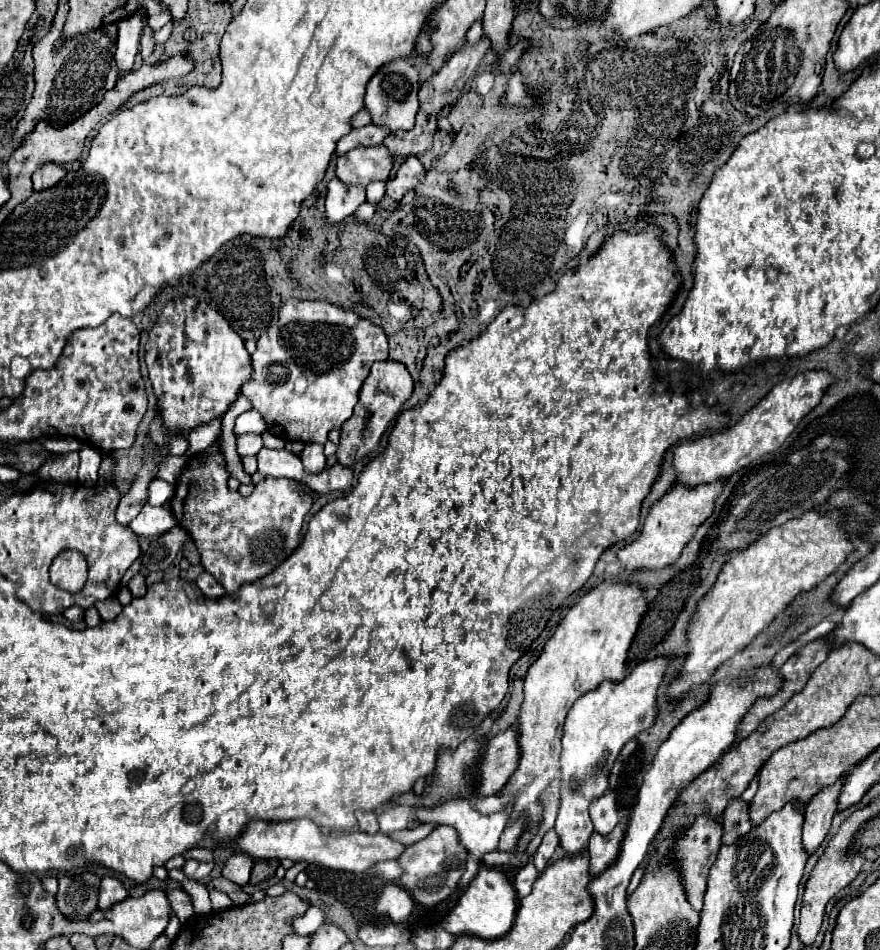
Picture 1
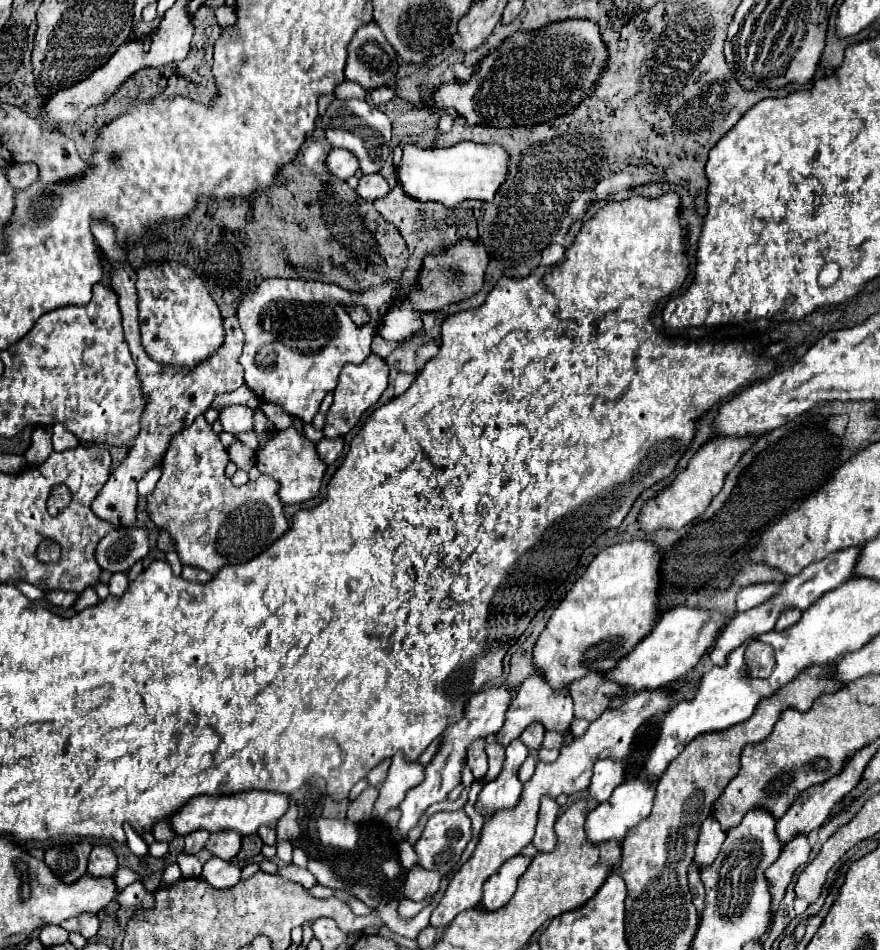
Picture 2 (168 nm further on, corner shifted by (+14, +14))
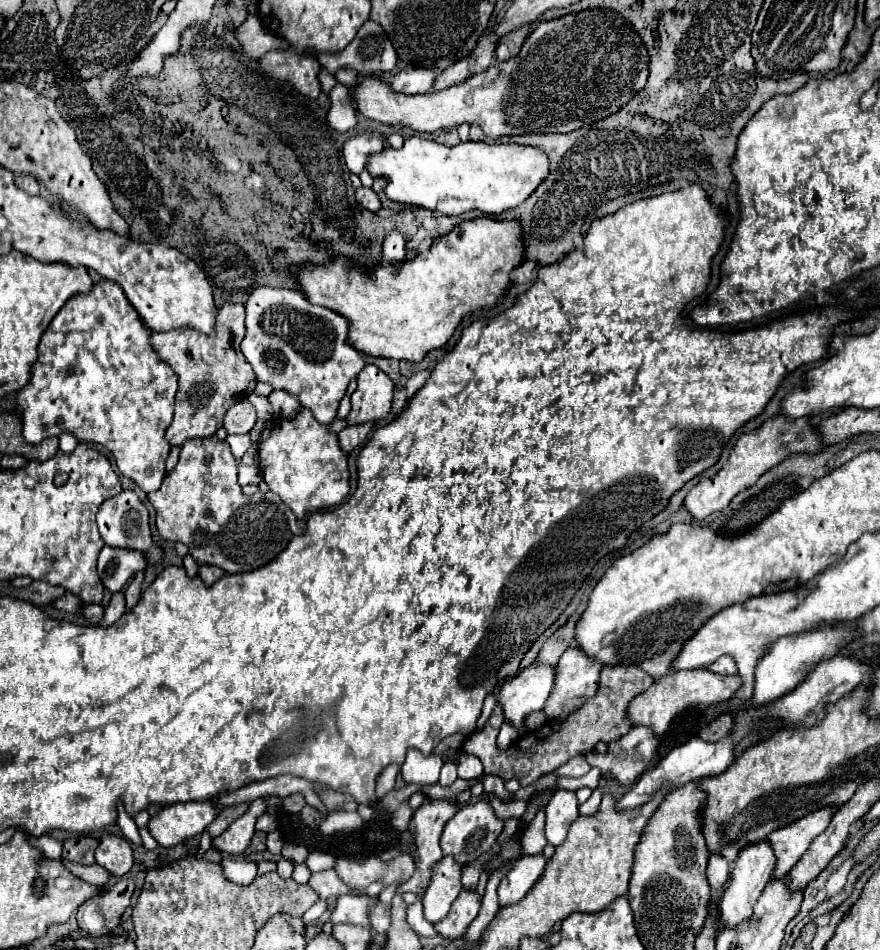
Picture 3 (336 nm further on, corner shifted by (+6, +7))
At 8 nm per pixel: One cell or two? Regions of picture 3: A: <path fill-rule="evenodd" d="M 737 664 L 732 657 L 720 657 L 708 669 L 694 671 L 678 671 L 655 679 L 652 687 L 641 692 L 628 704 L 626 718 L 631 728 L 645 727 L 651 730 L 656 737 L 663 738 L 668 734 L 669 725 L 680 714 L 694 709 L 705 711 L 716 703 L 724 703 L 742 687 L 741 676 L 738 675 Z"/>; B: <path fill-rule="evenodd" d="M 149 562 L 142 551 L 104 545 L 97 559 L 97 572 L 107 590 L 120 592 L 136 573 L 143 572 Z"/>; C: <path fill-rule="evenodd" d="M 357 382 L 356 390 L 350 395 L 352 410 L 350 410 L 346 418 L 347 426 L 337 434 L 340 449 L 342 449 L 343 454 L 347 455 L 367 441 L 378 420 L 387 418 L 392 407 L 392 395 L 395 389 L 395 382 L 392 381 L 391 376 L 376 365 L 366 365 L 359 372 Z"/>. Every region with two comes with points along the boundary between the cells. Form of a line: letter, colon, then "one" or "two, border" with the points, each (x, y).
A: two, border (706, 669), (715, 673), (737, 675)
B: one
C: two, border (374, 423), (360, 422), (347, 425)

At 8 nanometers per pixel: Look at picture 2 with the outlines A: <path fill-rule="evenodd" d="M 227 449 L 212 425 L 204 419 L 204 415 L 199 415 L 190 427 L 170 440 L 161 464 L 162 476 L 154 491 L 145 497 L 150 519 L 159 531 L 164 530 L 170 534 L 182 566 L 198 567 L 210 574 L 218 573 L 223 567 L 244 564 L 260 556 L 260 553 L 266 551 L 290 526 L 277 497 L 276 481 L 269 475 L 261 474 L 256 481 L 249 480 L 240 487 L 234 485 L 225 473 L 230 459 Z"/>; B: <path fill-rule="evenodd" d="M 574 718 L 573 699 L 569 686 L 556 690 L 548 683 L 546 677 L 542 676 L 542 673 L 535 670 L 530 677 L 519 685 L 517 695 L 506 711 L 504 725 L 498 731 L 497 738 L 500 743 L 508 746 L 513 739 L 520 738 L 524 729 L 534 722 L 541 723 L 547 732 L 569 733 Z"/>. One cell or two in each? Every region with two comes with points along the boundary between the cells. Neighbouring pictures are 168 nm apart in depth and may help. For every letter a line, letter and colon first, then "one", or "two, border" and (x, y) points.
A: one
B: one

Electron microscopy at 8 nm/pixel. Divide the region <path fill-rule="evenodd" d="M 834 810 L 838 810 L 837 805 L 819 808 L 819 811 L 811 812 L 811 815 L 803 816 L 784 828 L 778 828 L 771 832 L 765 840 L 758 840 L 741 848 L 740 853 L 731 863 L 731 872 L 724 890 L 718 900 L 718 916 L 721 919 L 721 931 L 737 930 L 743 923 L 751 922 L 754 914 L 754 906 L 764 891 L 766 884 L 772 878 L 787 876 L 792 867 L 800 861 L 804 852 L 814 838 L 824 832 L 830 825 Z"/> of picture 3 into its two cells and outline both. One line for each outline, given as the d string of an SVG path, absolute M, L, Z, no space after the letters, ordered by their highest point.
M837 805L819 808L819 811L811 812L811 815L803 816L803 819L771 832L767 841L772 844L776 855L773 878L787 876L790 873L792 867L808 850L812 840L830 825L834 810L838 810Z
M767 839L758 840L741 848L740 853L731 863L731 872L724 890L718 900L718 916L721 919L721 931L737 930L743 923L751 922L754 914L754 906L764 891L766 884L773 878L776 866L776 855L772 844Z

